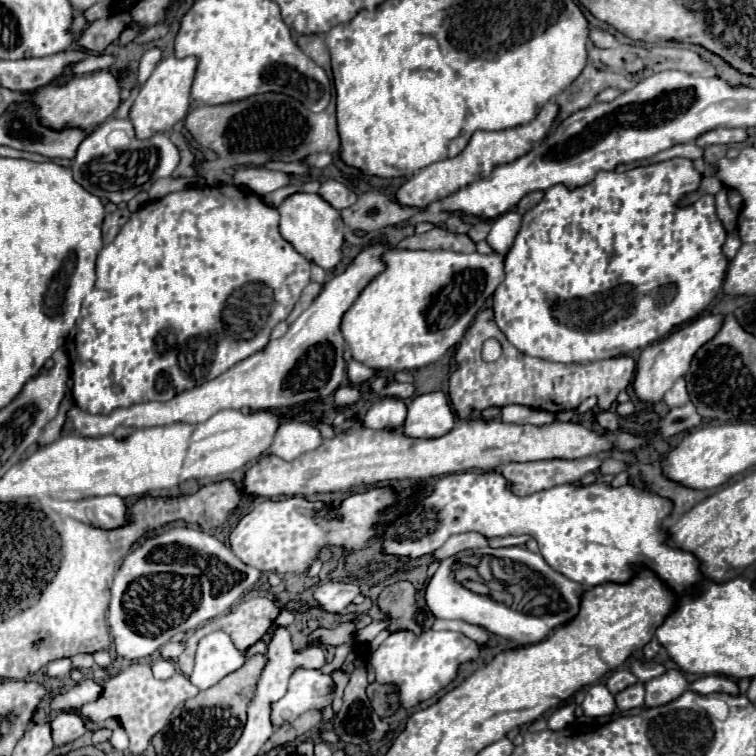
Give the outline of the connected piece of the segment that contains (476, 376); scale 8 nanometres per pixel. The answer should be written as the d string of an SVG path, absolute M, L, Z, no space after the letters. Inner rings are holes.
M486 308L476 314L474 324L470 324L462 342L458 344L454 358L456 370L450 376L448 396L460 418L468 418L470 410L484 410L490 406L502 408L508 404L524 404L534 410L558 414L566 410L576 410L590 396L602 400L602 412L606 412L616 400L616 396L630 386L636 370L636 362L632 356L618 356L588 364L556 364L542 358L526 356L518 352L496 326L492 308ZM488 338L496 338L502 344L502 356L490 364L484 362L480 356L482 344Z

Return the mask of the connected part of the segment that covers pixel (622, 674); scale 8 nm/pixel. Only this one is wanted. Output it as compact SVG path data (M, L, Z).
M616 670L610 678L608 678L608 682L606 682L606 688L612 692L612 694L618 694L622 688L626 688L626 686L630 686L630 684L636 684L638 680L636 680L636 676L632 674L632 672L628 672L628 670Z

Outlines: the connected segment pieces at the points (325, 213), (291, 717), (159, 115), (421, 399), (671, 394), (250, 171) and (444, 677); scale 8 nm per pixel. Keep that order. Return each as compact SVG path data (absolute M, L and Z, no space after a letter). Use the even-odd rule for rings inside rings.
M294 192L282 200L276 208L280 212L280 234L288 240L304 258L316 262L324 270L334 270L334 266L342 258L342 244L344 244L344 222L340 212L332 208L320 194L308 192Z
M296 668L288 680L288 692L280 700L272 702L270 720L274 726L284 726L292 724L308 710L318 710L322 714L322 724L326 724L334 718L334 696L336 684L330 674L314 668Z
M170 54L158 62L148 82L140 88L130 110L130 120L134 124L138 138L144 140L156 132L168 132L176 122L186 118L190 108L190 86L194 80L196 66L198 66L198 60L194 56L176 58L174 54Z
M430 392L412 398L404 424L406 436L440 438L456 424L456 416L442 392Z
M678 378L676 382L674 382L674 386L664 394L664 402L670 406L670 408L674 408L674 406L682 406L682 404L686 404L690 398L688 398L688 392L686 392L686 382L684 382L684 378Z
M248 166L248 168L238 168L236 174L234 174L234 184L242 190L248 190L248 192L254 192L258 196L264 196L268 192L274 192L282 186L288 184L288 174L284 172L276 172L276 170L268 170L268 168L254 168L254 166Z
M410 630L392 632L374 652L366 656L374 666L376 682L394 686L398 690L398 700L402 708L414 708L424 700L434 698L440 690L454 682L458 676L458 666L480 656L482 646L466 638L462 632L422 632L414 634Z

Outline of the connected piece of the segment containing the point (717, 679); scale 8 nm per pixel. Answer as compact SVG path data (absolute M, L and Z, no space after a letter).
M704 676L704 678L698 678L692 682L690 690L698 692L698 694L714 694L714 692L724 692L724 694L732 694L736 696L738 694L738 682L732 680L732 678L726 678L726 676Z

